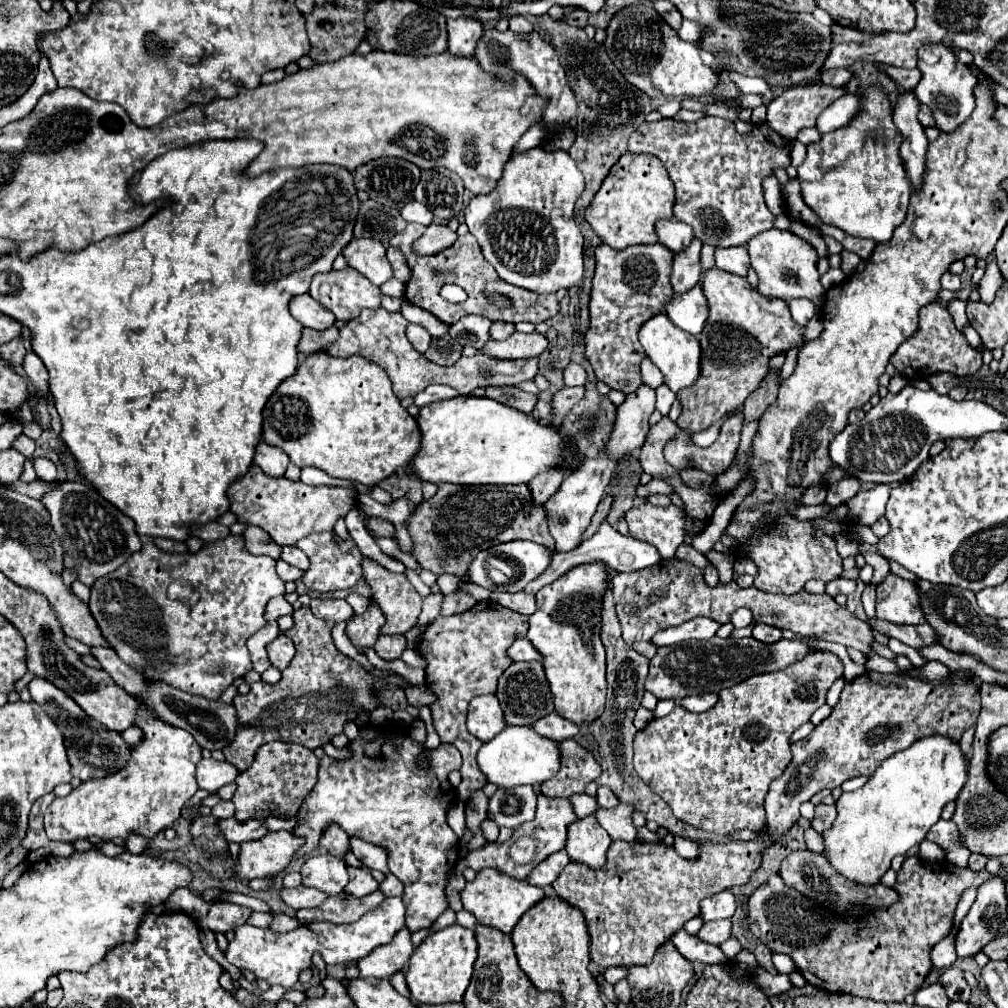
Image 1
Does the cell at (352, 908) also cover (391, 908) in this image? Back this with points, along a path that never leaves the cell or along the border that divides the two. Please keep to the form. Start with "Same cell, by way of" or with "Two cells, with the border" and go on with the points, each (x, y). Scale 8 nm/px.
Two cells, with the border (300, 924), (318, 922), (351, 924), (359, 920), (366, 912), (381, 905), (385, 897)

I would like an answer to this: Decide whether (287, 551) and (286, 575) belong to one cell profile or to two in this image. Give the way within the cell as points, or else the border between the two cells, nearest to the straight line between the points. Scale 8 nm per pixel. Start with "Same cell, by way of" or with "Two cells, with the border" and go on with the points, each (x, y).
Two cells, with the border (280, 559), (285, 560), (286, 562), (288, 562), (288, 564), (291, 564), (292, 566), (300, 568), (300, 570), (305, 571)

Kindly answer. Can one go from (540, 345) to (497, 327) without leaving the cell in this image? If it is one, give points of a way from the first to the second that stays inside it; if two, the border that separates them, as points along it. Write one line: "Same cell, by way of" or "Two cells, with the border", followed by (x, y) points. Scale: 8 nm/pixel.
Two cells, with the border (491, 339), (493, 341), (504, 341), (510, 338), (510, 336), (512, 336), (514, 332), (517, 332)

